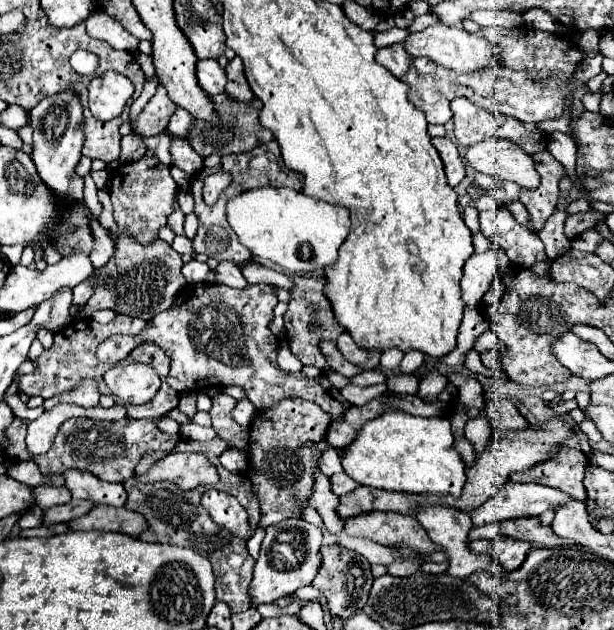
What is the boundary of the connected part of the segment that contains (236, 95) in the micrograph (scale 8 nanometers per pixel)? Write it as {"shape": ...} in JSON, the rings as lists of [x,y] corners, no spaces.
{"shape":[[[233,57],[227,63],[225,75],[227,75],[225,91],[227,91],[227,95],[231,99],[237,99],[237,101],[251,101],[253,99],[251,87],[247,85],[247,79],[245,79],[245,73],[243,73],[243,61],[241,61],[241,57]]]}

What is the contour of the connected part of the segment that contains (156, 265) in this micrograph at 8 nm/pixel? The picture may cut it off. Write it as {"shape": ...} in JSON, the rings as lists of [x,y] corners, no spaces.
{"shape":[[[109,197],[99,199],[103,205],[103,211],[99,215],[99,223],[107,227],[113,235],[117,235],[115,241],[115,253],[113,257],[99,269],[93,269],[93,295],[87,303],[93,311],[99,309],[111,309],[117,311],[119,315],[131,315],[143,321],[149,321],[155,317],[155,313],[161,313],[169,309],[183,285],[187,285],[185,277],[181,275],[181,255],[171,249],[169,243],[161,241],[151,241],[149,245],[141,245],[135,239],[123,235],[117,227],[117,223],[111,219],[111,201]]]}

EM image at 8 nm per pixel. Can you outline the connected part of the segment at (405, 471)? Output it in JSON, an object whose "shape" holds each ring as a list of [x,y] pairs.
{"shape":[[[387,411],[381,417],[367,421],[357,431],[355,439],[347,447],[337,449],[337,453],[341,455],[343,471],[359,485],[367,485],[367,487],[403,491],[403,493],[443,493],[443,495],[459,497],[467,481],[465,463],[453,447],[453,433],[447,417],[415,417],[403,411]]]}

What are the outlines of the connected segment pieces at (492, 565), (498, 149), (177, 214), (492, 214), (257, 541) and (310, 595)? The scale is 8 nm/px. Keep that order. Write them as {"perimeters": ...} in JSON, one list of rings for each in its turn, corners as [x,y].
{"perimeters":[[[[433,505],[431,509],[419,509],[419,513],[415,515],[417,521],[421,523],[421,527],[427,531],[429,539],[437,545],[441,545],[441,551],[449,557],[449,569],[447,573],[451,573],[453,577],[469,577],[471,573],[477,573],[477,571],[487,571],[491,577],[503,581],[503,577],[507,575],[507,571],[503,569],[503,565],[491,555],[491,553],[473,553],[469,549],[469,529],[473,527],[471,523],[471,517],[469,513],[465,511],[455,511],[455,509],[447,509],[445,505]]],[[[485,139],[465,147],[463,159],[475,171],[501,181],[513,181],[527,189],[535,189],[535,185],[539,185],[539,175],[535,173],[531,155],[513,145],[509,139]]],[[[173,203],[173,213],[167,217],[167,223],[171,225],[171,229],[173,229],[177,235],[183,235],[183,221],[185,221],[183,211],[179,211],[179,205]]],[[[489,209],[479,213],[479,225],[483,235],[497,243],[513,265],[531,269],[539,261],[547,261],[541,239],[527,227],[519,225],[507,209]]],[[[257,529],[257,533],[247,541],[247,549],[249,549],[249,555],[257,561],[257,557],[259,557],[259,545],[261,545],[261,541],[263,541],[263,537],[265,537],[265,531],[263,529]]],[[[312,585],[299,588],[293,594],[291,594],[291,596],[302,600],[314,600],[321,597],[321,595],[321,592]]]]}

